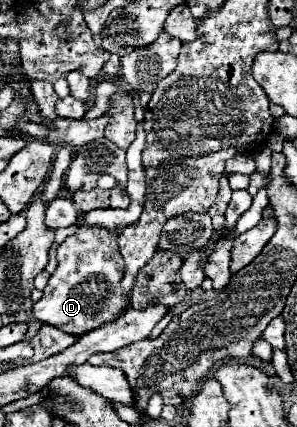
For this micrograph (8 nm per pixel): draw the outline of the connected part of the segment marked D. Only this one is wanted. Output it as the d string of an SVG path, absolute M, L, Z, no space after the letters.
M82 225L74 235L58 245L58 267L52 273L44 295L34 303L32 315L66 333L82 335L108 321L114 321L128 309L126 295L120 287L124 275L124 259L118 251L118 235L104 227Z

